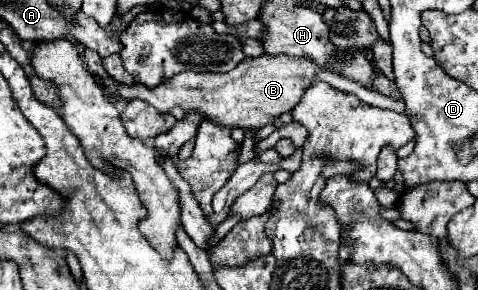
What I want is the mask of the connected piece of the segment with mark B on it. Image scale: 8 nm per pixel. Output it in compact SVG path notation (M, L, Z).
M84 50L84 60L86 66L90 68L92 74L100 76L104 80L104 86L110 90L112 100L116 100L116 94L120 94L124 100L134 100L140 98L148 104L152 104L158 112L170 112L174 104L182 106L184 110L200 110L206 118L210 118L216 124L222 126L238 126L242 130L246 128L262 128L268 124L274 124L282 114L290 112L306 88L312 86L314 78L318 72L328 70L334 72L326 66L314 64L310 58L294 58L286 54L278 56L268 56L262 54L258 58L246 58L242 60L234 70L226 74L214 74L214 72L182 72L172 76L168 82L158 84L156 88L142 88L140 84L132 86L122 86L114 84L114 80L108 78L102 66L102 58L96 52Z

